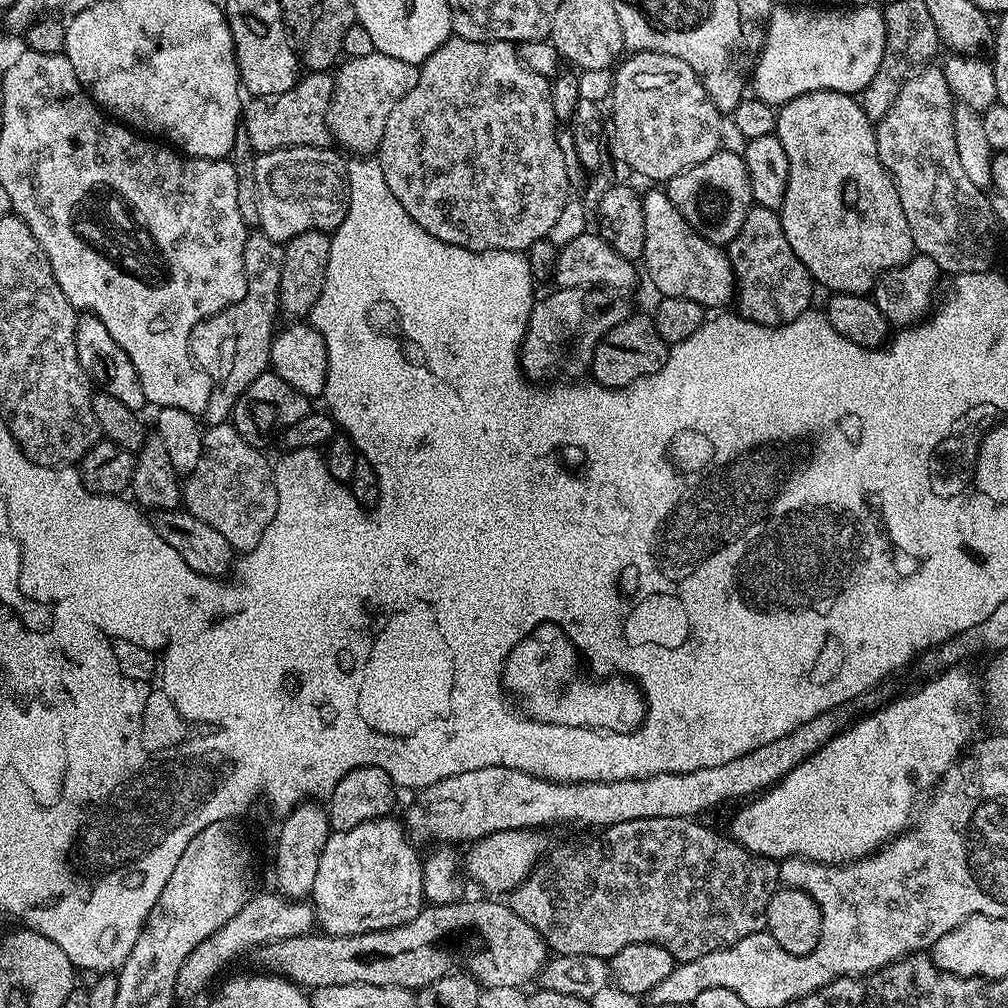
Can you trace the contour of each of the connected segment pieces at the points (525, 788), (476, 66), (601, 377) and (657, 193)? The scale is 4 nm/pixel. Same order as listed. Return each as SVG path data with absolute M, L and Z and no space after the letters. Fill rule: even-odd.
M843 704L837 708L831 708L822 714L818 714L818 718L810 718L810 722L806 722L806 726L798 726L798 730L790 730L790 734L785 734L782 738L778 738L778 742L766 742L766 746L758 746L758 750L750 750L750 754L742 754L742 758L733 758L731 762L722 762L722 766L706 766L702 770L692 770L690 772L683 772L682 774L658 774L657 776L642 778L641 780L619 780L618 782L558 784L554 780L543 780L537 776L526 774L522 770L504 768L500 764L498 766L486 766L482 770L466 770L462 774L454 774L450 778L442 778L438 782L434 782L428 788L419 789L418 796L420 796L420 801L418 801L417 804L409 806L408 813L402 816L402 823L413 841L436 840L432 842L449 842L456 844L458 840L472 840L472 842L478 842L483 836L489 836L495 832L501 832L502 830L518 830L519 828L544 830L547 824L600 824L599 826L607 826L609 824L617 824L618 822L630 822L634 818L678 818L679 816L696 818L701 815L699 812L708 812L711 808L716 808L719 804L726 803L727 800L741 799L740 801L743 801L745 798L755 797L757 794L771 788L773 784L778 783L786 774L790 774L790 770L794 770L794 766L806 762L806 758L810 758L810 754L814 754L819 748L826 746L826 742L830 742L830 738L834 738L844 728L847 728L854 719L852 710L854 710L852 704Z
M453 35L430 58L419 65L418 82L414 82L414 90L410 90L390 110L390 118L386 121L386 130L382 134L382 142L378 149L378 159L382 166L382 174L386 178L386 186L390 186L390 194L402 202L402 210L426 230L426 234L434 234L447 244L465 248L471 252L507 252L527 253L534 242L548 237L554 230L554 222L558 222L562 210L570 199L570 185L567 178L565 159L558 148L556 132L556 108L552 98L552 86L547 76L534 74L520 60L517 45L510 40L495 40L494 42L470 42L466 38Z
M629 314L621 324L614 326L600 339L592 359L591 379L604 388L630 386L650 374L658 374L658 370L666 366L669 347L662 334L658 334L655 319L651 315Z
M652 186L642 196L642 214L646 218L646 242L642 257L642 268L648 271L654 287L661 297L690 298L705 310L720 310L723 304L732 304L736 294L736 275L728 253L719 244L703 240L678 214L678 206L670 202L667 191Z

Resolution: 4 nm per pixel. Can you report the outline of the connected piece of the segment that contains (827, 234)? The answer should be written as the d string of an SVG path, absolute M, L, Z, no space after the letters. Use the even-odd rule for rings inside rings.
M818 91L802 94L790 102L779 105L774 135L782 142L782 146L786 146L786 158L790 158L790 182L786 186L784 204L778 210L782 230L786 230L786 242L790 242L794 254L798 254L802 266L806 266L806 270L819 287L821 284L822 287L829 288L827 291L832 294L849 292L863 296L875 289L877 279L885 272L889 272L891 268L901 268L903 264L912 259L914 255L912 235L910 234L910 226L906 222L906 214L902 214L902 202L898 198L896 183L892 181L892 177L884 168L884 163L878 158L878 142L876 141L874 122L866 115L864 107L861 106L855 95L847 92Z

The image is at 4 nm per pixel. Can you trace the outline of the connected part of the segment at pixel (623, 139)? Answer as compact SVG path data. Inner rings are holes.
M633 52L620 64L620 69L616 68L613 78L612 93L610 97L610 105L612 104L612 120L610 116L610 128L616 131L616 144L620 147L623 163L627 164L633 173L636 172L646 179L652 180L648 182L667 182L670 178L674 178L678 174L682 174L690 166L694 166L698 162L702 162L706 158L710 158L710 154L721 151L719 140L719 124L722 114L714 106L714 102L710 102L710 98L706 94L706 90L700 84L698 74L694 74L694 70L690 70L690 66L686 66L686 62L682 62L682 58L670 58L670 54L658 54L657 52Z

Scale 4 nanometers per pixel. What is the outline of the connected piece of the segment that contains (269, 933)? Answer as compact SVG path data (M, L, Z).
M271 891L264 892L261 896L257 894L249 896L234 918L226 922L221 929L214 931L214 934L211 934L204 942L199 942L198 946L195 946L182 962L177 981L174 982L177 1001L194 999L208 982L219 974L220 967L227 960L234 959L239 952L244 952L247 948L256 950L266 944L277 944L278 941L286 938L306 936L315 929L312 927L316 924L318 913L311 903L304 900L290 900L286 896L281 896L279 891Z

